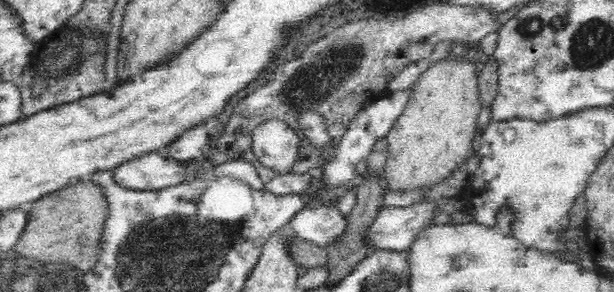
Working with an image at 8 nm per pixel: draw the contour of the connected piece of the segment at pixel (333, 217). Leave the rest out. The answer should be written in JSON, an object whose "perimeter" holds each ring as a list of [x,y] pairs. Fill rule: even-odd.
{"perimeter":[[[306,205],[301,210],[296,213],[289,225],[296,236],[323,248],[335,242],[348,225],[345,216],[336,207],[322,205],[311,209]]]}

